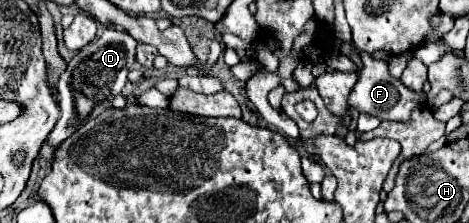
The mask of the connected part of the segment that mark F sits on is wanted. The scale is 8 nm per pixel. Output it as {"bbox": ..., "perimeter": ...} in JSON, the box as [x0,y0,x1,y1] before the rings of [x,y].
{"bbox":[340,43,426,123],"perimeter":[[[342,43],[340,51],[342,53],[358,51],[360,61],[362,61],[360,79],[358,79],[358,83],[354,85],[354,89],[352,89],[352,93],[348,97],[350,107],[356,107],[360,113],[378,117],[380,121],[400,121],[402,123],[402,119],[410,119],[410,111],[414,111],[416,107],[420,107],[420,105],[426,103],[426,95],[424,93],[410,91],[406,85],[400,83],[400,79],[396,79],[396,77],[390,75],[386,61],[380,61],[380,59],[370,57],[370,53],[364,53],[364,51],[356,49],[354,43]]]}

